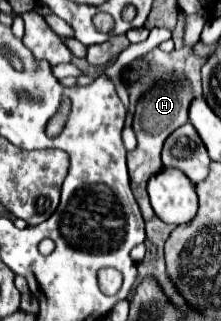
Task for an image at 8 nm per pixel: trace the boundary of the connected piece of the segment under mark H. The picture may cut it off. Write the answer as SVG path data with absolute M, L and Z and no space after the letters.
M177 77L175 81L157 81L139 101L137 101L137 109L133 115L133 129L137 135L137 147L127 155L127 165L129 165L129 177L131 177L131 189L133 195L141 207L143 219L151 219L155 213L151 209L149 203L149 195L147 195L147 181L151 175L159 173L163 169L161 165L161 147L165 143L165 139L169 137L169 133L173 133L177 127L187 123L187 111L193 99L193 91L191 91L191 83L185 77Z

